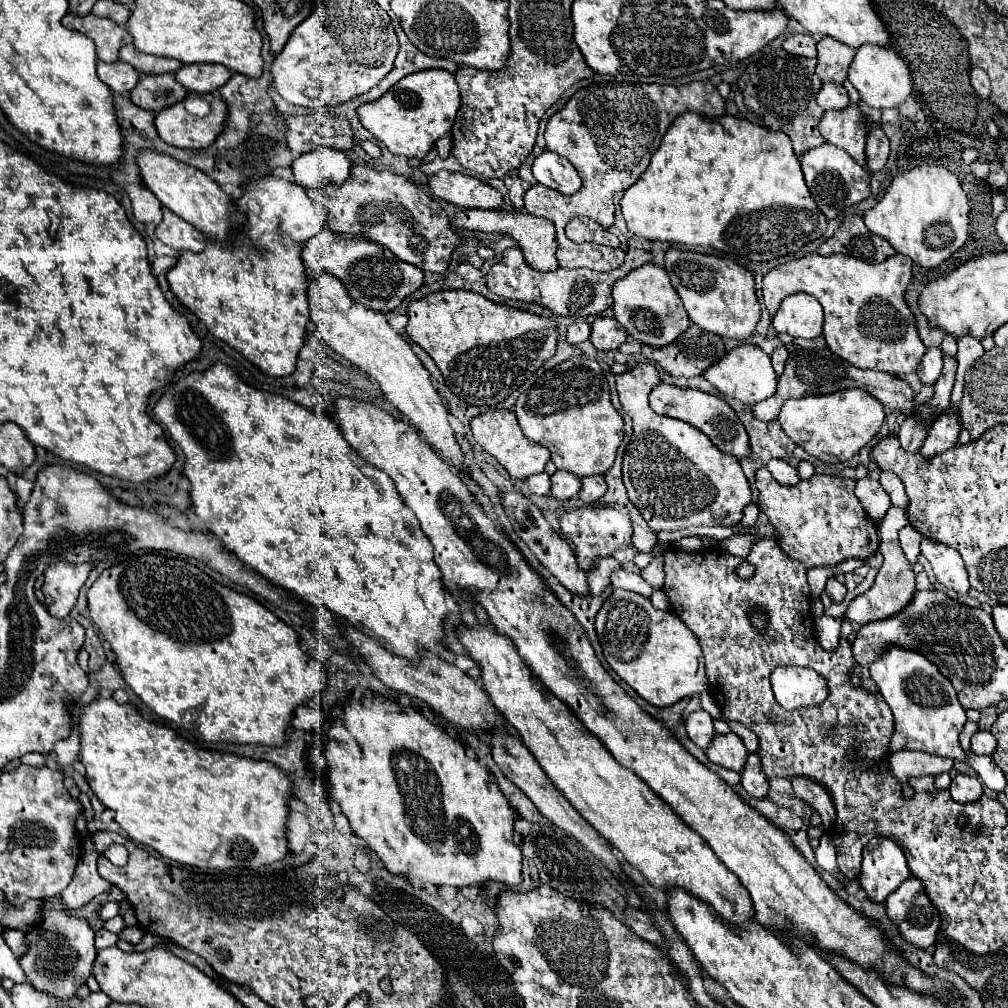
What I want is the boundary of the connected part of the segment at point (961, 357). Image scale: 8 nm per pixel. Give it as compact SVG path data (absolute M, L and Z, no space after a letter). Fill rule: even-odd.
M959 337L957 345L959 345L959 351L957 351L959 369L957 369L955 387L963 387L963 375L965 375L965 371L985 353L985 349L983 349L983 345L975 337Z

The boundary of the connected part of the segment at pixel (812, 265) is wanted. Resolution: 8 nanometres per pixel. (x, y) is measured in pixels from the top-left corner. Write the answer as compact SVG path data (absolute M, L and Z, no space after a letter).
M809 253L801 259L795 259L795 261L789 261L785 265L771 269L763 277L763 301L765 301L767 311L773 315L777 311L779 303L787 295L793 295L799 291L809 293L809 295L817 297L817 301L821 303L821 307L825 311L823 339L835 355L839 355L841 359L849 361L851 365L855 365L859 369L879 369L879 371L895 373L895 375L915 373L927 347L919 339L915 315L911 313L911 309L905 301L905 289L911 281L911 265L913 265L913 261L903 253L895 253L881 263L867 263L867 261L861 261L857 257L843 255L843 253L835 253L829 257L821 257L819 253Z

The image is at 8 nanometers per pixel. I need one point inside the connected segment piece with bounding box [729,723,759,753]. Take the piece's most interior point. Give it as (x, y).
(745, 733)

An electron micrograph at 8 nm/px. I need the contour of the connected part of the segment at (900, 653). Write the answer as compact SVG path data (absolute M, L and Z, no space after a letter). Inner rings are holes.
M889 645L869 665L869 675L895 715L895 733L891 737L891 751L913 749L913 751L925 751L929 755L951 757L955 761L963 759L977 771L979 779L989 789L993 791L1005 789L1007 779L991 757L965 755L963 749L959 747L959 733L967 721L965 709L957 701L957 693L951 681L925 655L909 651L899 645Z

